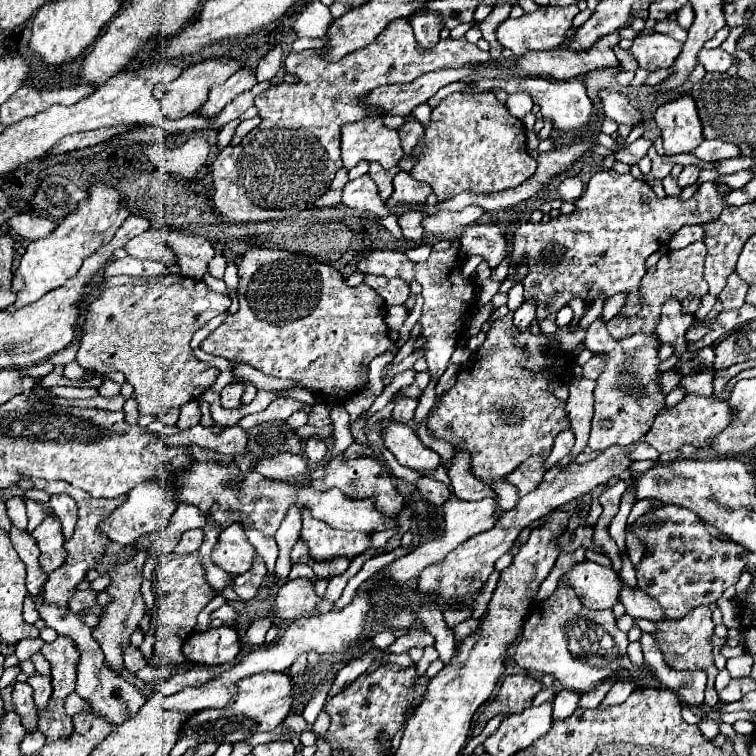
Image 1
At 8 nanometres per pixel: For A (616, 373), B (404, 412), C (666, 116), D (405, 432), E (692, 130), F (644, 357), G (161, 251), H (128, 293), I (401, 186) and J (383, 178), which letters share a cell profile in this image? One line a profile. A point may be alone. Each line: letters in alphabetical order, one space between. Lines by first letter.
A F
B
C E
D
G
H
I
J

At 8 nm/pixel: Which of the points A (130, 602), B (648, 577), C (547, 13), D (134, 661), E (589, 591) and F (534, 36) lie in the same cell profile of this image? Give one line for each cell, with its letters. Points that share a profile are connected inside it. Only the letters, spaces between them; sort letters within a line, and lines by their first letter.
A
B
C F
D
E

